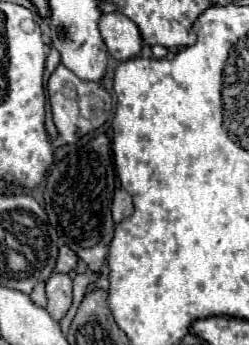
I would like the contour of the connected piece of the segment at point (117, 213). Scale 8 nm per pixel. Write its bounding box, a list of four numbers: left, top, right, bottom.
[111,188,133,222]

